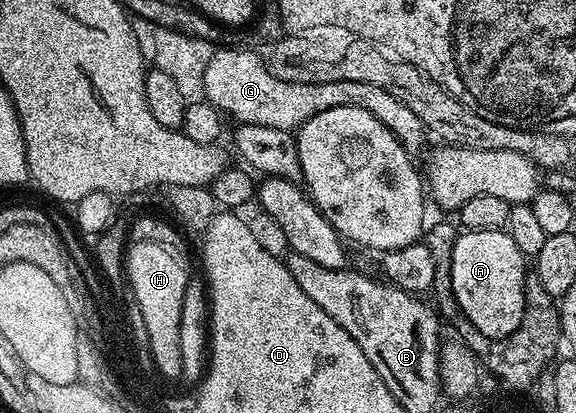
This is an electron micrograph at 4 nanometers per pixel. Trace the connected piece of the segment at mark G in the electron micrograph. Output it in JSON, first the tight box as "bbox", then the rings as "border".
{"bbox":[204,49,426,156],"border":[[[213,49],[210,64],[206,64],[206,76],[204,77],[204,98],[211,102],[217,110],[223,112],[229,119],[237,118],[237,123],[248,123],[250,125],[266,125],[268,128],[278,128],[295,132],[306,120],[318,116],[318,112],[326,112],[330,108],[366,108],[402,144],[407,154],[413,156],[423,155],[424,138],[426,131],[422,120],[402,104],[402,100],[390,96],[383,88],[377,88],[374,84],[362,84],[362,80],[334,80],[333,82],[287,82],[278,77],[267,61],[264,62],[252,50],[220,50]]]}

